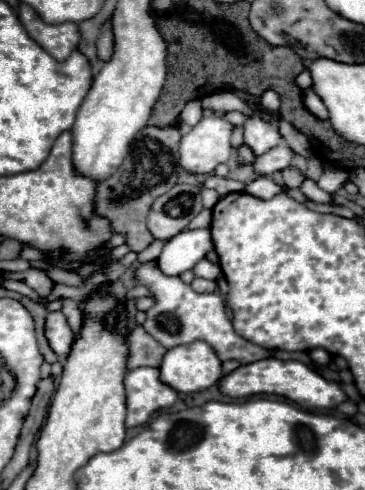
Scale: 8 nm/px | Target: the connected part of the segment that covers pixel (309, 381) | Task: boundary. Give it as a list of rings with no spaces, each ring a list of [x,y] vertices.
[[[264,358],[246,366],[238,366],[234,372],[226,374],[220,380],[220,392],[230,398],[248,398],[252,394],[278,394],[300,404],[302,408],[332,408],[346,400],[338,384],[324,380],[320,374],[316,374],[302,362],[296,360],[284,362],[278,358]]]

